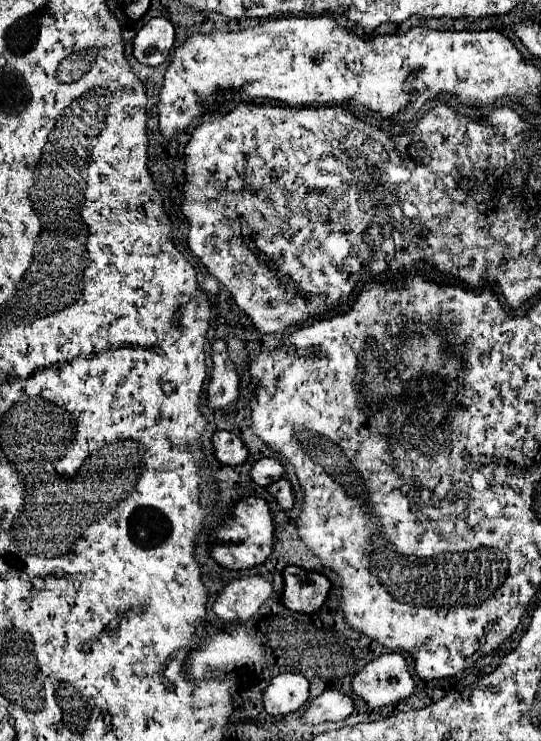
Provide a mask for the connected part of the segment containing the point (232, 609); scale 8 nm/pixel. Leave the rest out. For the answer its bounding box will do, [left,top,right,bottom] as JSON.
[212,577,274,623]

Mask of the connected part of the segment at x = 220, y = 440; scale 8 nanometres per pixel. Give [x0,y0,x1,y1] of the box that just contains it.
[214,431,250,465]

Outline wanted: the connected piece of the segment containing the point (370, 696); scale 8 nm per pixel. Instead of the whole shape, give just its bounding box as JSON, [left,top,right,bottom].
[352,653,416,707]

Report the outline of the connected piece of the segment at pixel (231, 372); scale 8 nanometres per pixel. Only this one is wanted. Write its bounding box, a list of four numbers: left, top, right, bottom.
[208,339,240,409]

